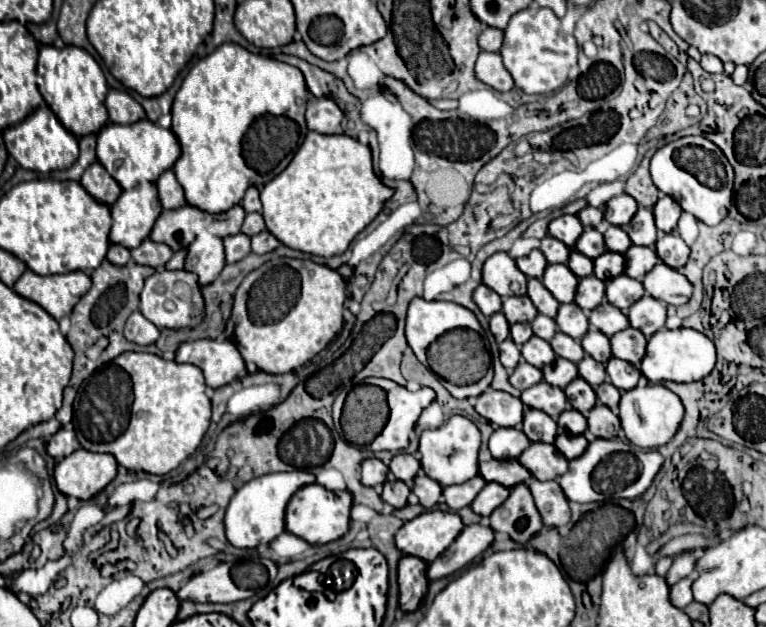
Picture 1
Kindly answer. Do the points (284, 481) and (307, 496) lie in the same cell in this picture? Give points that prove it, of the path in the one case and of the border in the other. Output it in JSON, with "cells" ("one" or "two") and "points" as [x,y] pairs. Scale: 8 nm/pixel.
{"cells":"two","points":[[286,531],[285,516],[289,500],[295,492],[299,491],[299,488],[316,483]]}

